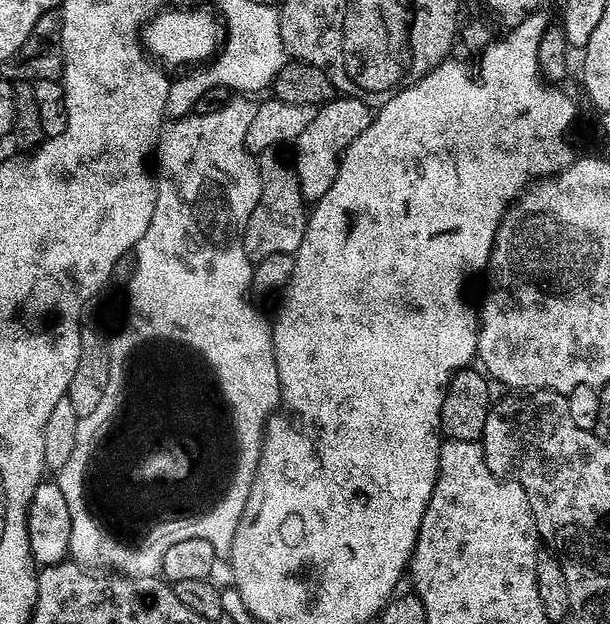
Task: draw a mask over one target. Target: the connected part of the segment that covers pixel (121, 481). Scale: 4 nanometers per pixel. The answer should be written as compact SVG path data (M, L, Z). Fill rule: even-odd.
M235 96L208 114L192 112L184 118L164 121L163 131L159 133L153 151L154 161L155 158L159 161L153 220L149 220L145 236L141 236L134 249L135 286L131 286L131 302L135 302L135 314L131 317L131 330L127 330L127 334L115 342L115 351L107 352L107 383L101 404L97 404L93 412L80 417L77 444L73 444L73 453L69 455L68 462L57 471L61 493L65 495L65 504L69 504L70 557L84 568L114 568L118 573L130 574L133 578L153 578L163 569L163 557L169 544L177 544L177 540L209 540L216 551L227 552L231 549L235 529L239 527L249 488L255 479L267 419L276 413L275 405L278 407L281 402L279 373L271 339L272 323L268 319L266 322L246 298L247 289L250 291L253 286L253 259L243 247L243 233L261 196L259 168L245 144L245 132L249 132L249 123L253 120L256 107L256 103L247 98L250 97ZM95 506L103 506L99 514Z

